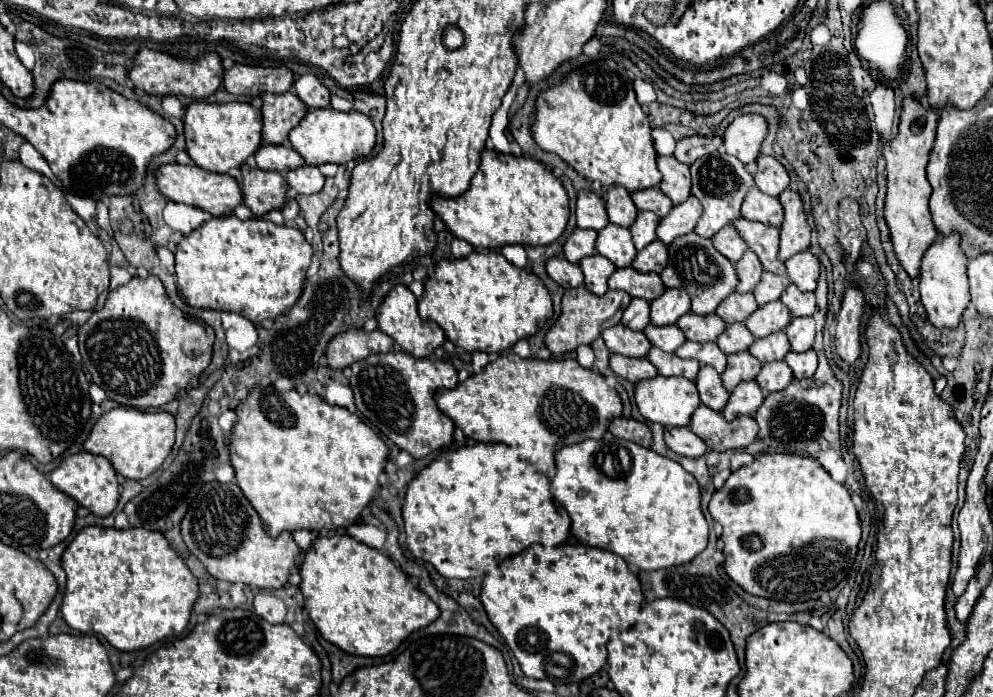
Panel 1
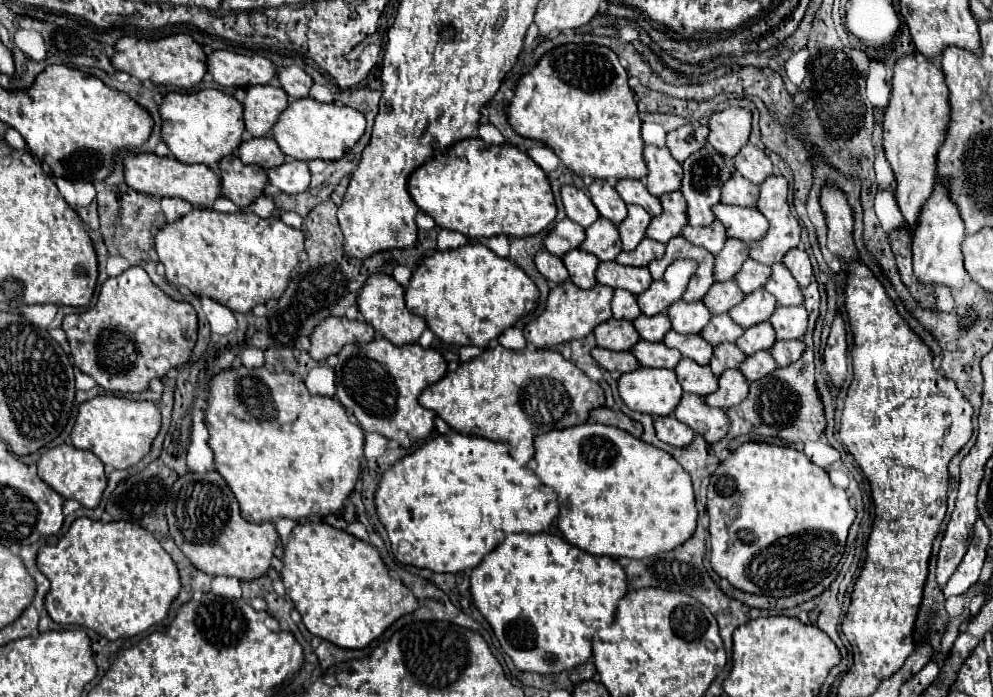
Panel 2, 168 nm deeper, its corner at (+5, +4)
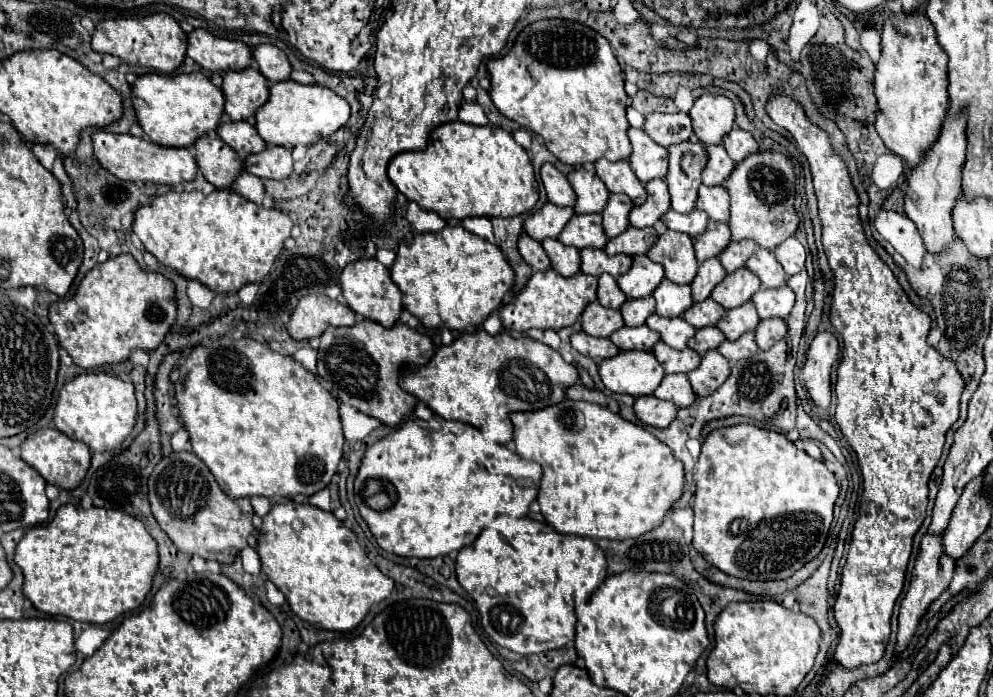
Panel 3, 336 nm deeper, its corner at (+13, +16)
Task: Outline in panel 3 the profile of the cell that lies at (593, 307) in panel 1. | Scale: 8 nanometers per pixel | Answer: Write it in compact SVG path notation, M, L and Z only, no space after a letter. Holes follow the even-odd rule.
M546 270L546 272L534 272L530 280L526 282L526 288L522 288L518 294L514 294L498 312L502 324L506 330L512 332L526 332L528 328L552 328L560 330L564 326L572 326L582 310L596 300L596 276L588 274L574 274L570 278L560 276L556 270Z

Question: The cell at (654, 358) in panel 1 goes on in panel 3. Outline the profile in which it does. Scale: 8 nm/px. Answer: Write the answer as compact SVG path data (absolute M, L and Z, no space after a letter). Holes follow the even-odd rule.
M622 326L620 330L612 332L610 340L620 350L650 350L656 342L660 342L660 336L658 336L658 332L654 332L646 326L636 326L636 328Z

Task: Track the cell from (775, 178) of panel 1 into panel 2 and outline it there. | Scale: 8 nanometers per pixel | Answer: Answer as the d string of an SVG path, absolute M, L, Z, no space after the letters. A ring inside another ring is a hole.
M746 144L734 160L736 160L736 170L756 186L760 186L762 180L766 180L768 176L774 174L772 160L766 156L764 150L760 150L752 144Z

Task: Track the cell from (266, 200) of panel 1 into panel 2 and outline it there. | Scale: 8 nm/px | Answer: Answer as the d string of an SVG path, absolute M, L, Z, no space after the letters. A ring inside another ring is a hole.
M232 154L220 160L222 168L222 194L230 198L240 210L246 210L258 196L264 194L268 180L266 172L258 166L246 166Z

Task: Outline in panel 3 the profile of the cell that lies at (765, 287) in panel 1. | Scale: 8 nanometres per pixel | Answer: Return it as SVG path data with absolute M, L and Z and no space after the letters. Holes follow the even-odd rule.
M740 240L740 242L730 242L720 254L718 254L718 260L722 262L724 270L730 274L738 268L742 268L746 264L746 260L754 254L754 240Z

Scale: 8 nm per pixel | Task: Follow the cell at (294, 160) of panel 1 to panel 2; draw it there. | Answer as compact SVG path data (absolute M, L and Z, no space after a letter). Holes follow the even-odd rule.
M262 136L262 138L252 138L252 140L240 144L240 160L244 164L256 164L264 170L270 170L278 164L284 164L286 156L278 148L274 138Z

